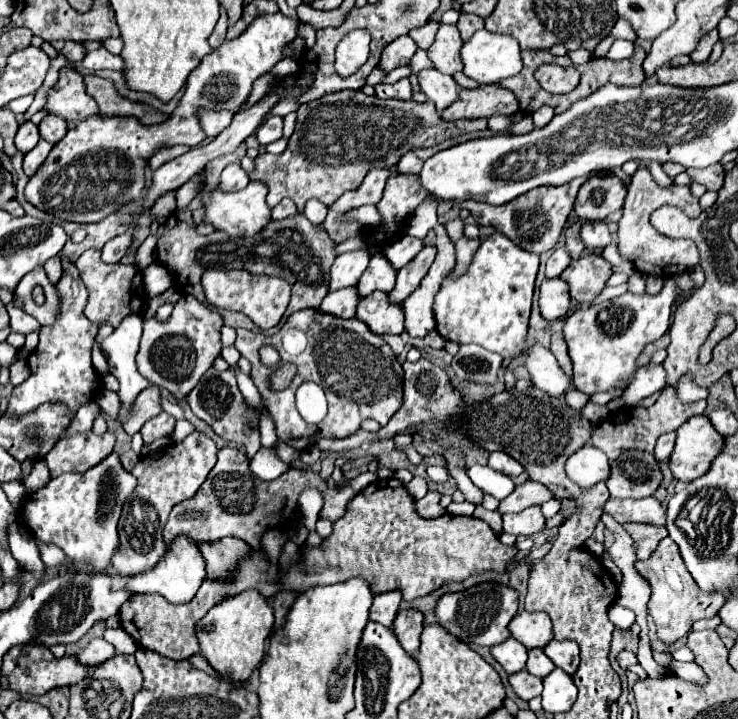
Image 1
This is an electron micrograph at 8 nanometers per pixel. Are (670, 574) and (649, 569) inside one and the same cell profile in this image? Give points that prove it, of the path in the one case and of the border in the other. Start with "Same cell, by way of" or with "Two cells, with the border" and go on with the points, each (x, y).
Same cell, by way of (663, 563)

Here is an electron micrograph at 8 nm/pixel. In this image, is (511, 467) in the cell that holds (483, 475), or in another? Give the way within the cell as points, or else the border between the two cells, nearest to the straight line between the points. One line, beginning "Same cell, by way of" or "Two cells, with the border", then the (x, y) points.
Two cells, with the border (488, 465), (493, 470), (502, 472), (503, 474), (506, 474), (507, 476), (511, 477)

